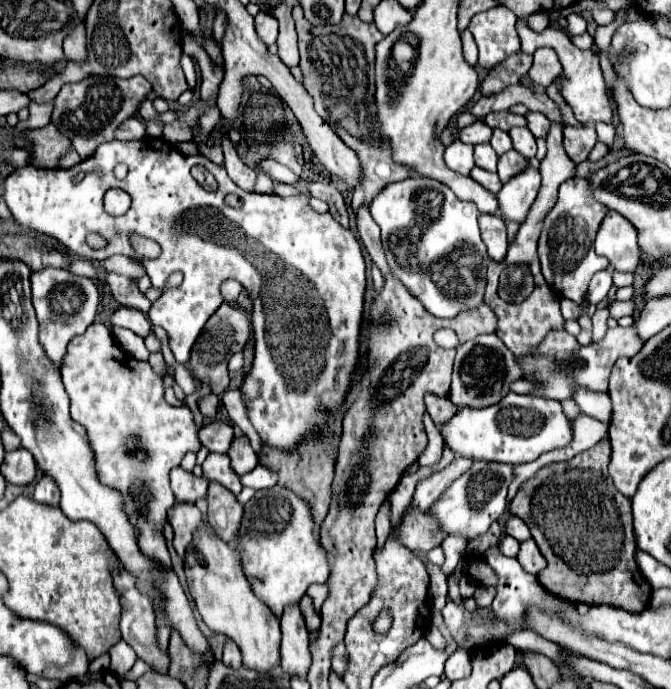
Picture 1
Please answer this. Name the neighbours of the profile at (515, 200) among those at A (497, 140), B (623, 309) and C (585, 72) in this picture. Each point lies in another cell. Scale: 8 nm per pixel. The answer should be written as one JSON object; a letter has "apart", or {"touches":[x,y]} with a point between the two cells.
{"A":"apart","B":"apart","C":"apart"}

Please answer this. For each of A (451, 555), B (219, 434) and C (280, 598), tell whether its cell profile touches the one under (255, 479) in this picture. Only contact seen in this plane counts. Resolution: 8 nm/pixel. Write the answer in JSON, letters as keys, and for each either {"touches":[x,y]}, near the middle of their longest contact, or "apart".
{"A":"apart","B":"apart","C":{"touches":[267,488]}}

